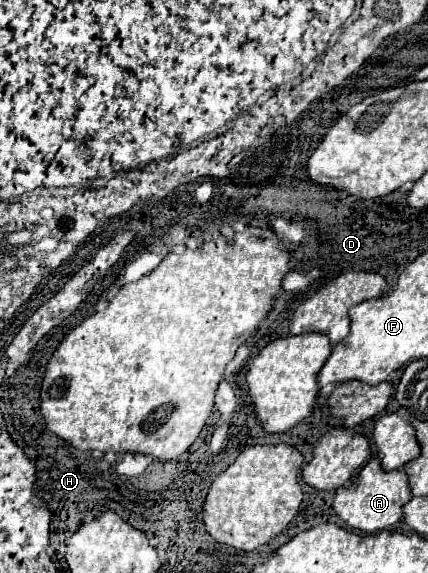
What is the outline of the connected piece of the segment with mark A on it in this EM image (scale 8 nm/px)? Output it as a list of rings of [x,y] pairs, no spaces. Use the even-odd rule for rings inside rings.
[[[372,458],[358,474],[356,482],[352,482],[350,488],[338,488],[336,498],[334,498],[334,512],[338,514],[340,520],[344,520],[350,528],[362,530],[366,534],[376,534],[380,530],[386,530],[394,526],[402,518],[402,508],[404,504],[412,498],[410,486],[408,486],[408,476],[404,470],[394,470],[386,472],[380,466],[378,458]]]

